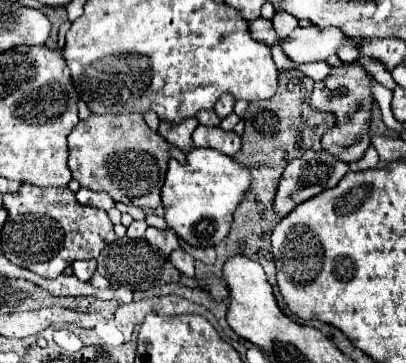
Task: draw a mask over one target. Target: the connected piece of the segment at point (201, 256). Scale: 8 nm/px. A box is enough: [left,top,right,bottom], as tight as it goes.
[181,243,215,265]

